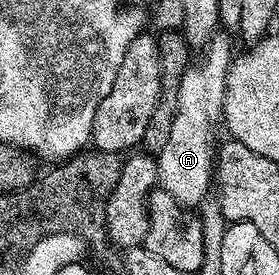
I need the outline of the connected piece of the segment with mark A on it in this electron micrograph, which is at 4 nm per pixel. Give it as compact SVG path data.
M215 33L209 38L200 52L201 60L198 63L196 60L187 73L183 73L171 137L161 154L156 156L160 190L171 193L175 201L190 209L204 204L210 198L215 183L217 123L219 127L225 110L225 74L235 58L235 50L229 44L228 37L221 34L225 33Z

